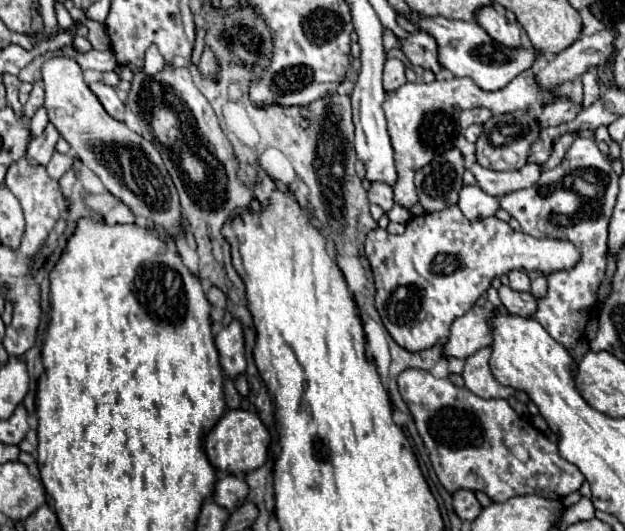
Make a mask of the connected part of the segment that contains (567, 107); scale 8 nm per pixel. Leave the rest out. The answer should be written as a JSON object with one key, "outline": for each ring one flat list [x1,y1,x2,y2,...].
{"outline":[[562,97,562,99,556,99,554,103,546,105,538,117,538,123,540,127,550,127,550,125,562,125,562,123,568,123,572,121,578,113,580,113,582,107,574,105,572,99,568,97]]}

